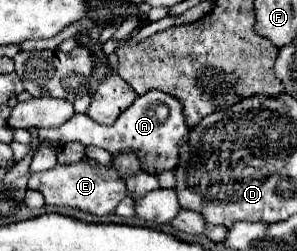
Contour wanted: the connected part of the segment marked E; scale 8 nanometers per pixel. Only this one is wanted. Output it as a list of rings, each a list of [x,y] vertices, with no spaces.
[[[117,153],[113,155],[113,167],[105,167],[97,161],[91,161],[83,157],[77,163],[71,165],[55,165],[53,169],[31,173],[29,177],[29,189],[37,189],[43,193],[47,205],[61,205],[61,207],[75,207],[89,211],[93,215],[109,215],[115,211],[121,199],[125,199],[127,193],[127,177],[133,177],[141,171],[139,153]]]

